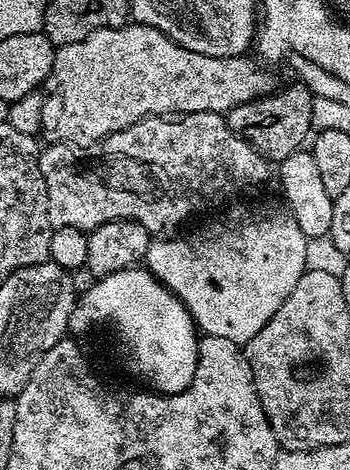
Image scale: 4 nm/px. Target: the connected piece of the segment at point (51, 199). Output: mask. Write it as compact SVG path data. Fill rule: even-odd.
M188 112L181 118L149 116L146 120L136 122L124 130L114 132L110 136L107 136L105 140L97 145L96 151L98 151L98 153L96 153L87 164L81 164L81 162L70 153L73 151L65 144L50 142L39 151L38 165L40 166L40 174L44 174L44 186L48 190L48 218L50 219L51 229L75 228L76 230L89 234L93 232L95 228L104 226L113 220L133 220L142 224L152 234L166 234L174 230L169 230L169 228L174 228L177 224L184 223L193 212L202 212L205 208L212 207L213 204L222 204L229 196L234 196L237 192L244 191L245 188L254 188L257 184L264 183L269 176L271 179L272 176L271 161L263 158L247 140L237 136L228 126L225 115L221 112Z

